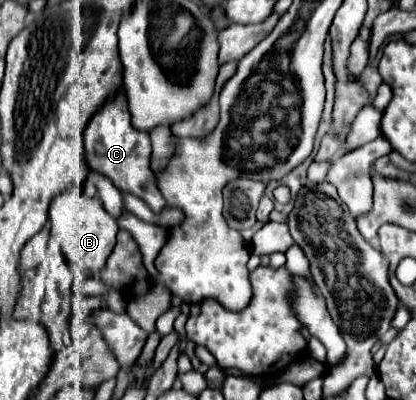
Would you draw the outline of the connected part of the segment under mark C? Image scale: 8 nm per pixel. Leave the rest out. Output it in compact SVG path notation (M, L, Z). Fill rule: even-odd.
M115 95L113 101L107 101L99 113L89 121L85 129L85 149L87 149L87 165L89 169L111 177L113 185L121 193L135 195L143 199L153 213L161 213L165 207L165 199L157 187L157 179L153 171L149 169L149 157L151 157L151 141L149 135L143 131L133 129L131 115L127 111L125 95Z

